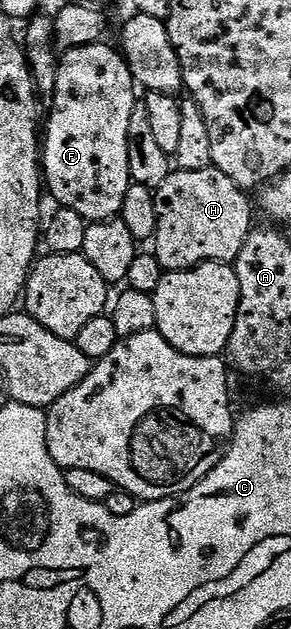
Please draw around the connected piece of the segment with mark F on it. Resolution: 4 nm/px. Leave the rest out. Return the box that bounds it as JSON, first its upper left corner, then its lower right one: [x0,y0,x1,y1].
[40,41,136,221]

